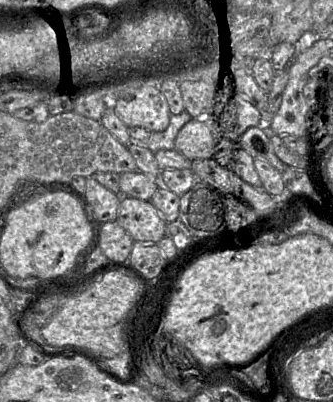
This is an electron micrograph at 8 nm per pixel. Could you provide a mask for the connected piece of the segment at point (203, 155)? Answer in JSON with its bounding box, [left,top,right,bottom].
[174,119,221,161]

